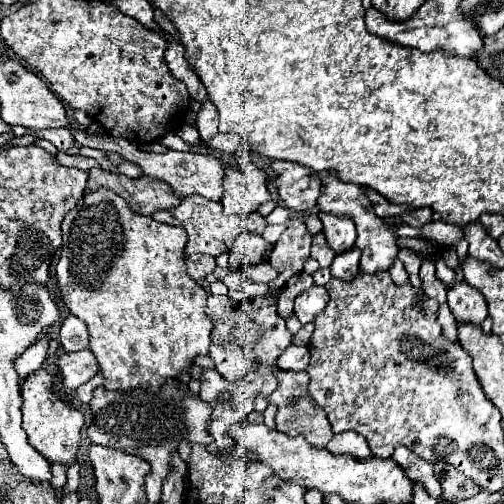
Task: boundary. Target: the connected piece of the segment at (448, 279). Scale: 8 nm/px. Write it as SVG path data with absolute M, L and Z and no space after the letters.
M438 259L436 261L436 277L442 281L442 283L452 283L454 281L454 271L444 263L444 259Z

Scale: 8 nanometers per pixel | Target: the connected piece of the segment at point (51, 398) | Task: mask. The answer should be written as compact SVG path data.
M44 369L34 371L26 381L22 383L20 389L22 395L22 415L24 415L24 431L28 433L28 443L42 455L46 457L48 463L60 463L66 467L72 467L76 463L76 453L80 445L80 429L84 425L84 415L58 399L52 391L52 375L48 375Z

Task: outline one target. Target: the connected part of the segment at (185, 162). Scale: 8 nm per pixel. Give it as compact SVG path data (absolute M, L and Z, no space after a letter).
M76 131L76 141L80 145L86 145L86 147L80 147L80 153L86 155L86 157L92 157L96 159L104 169L106 169L106 161L104 161L104 153L102 151L114 151L118 153L120 157L124 157L126 161L120 165L120 167L110 167L108 163L108 169L114 171L114 173L122 173L126 177L132 177L132 179L138 179L142 175L148 175L148 177L154 177L154 179L160 179L164 183L170 185L170 189L174 191L176 197L184 199L188 195L202 195L206 199L212 199L212 201L220 201L222 199L222 179L224 179L224 169L220 165L220 161L212 155L200 155L200 153L180 153L180 151L168 151L168 153L148 153L148 151L140 151L134 143L126 141L126 139L116 139L116 137L110 137L110 135L102 135L102 137L94 137L94 135L88 135L86 131Z

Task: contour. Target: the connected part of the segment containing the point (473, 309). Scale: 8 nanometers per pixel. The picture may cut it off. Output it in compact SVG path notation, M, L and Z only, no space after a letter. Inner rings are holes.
M464 281L448 289L448 305L458 323L480 327L488 317L486 301L482 299L482 295L478 295L478 291L474 291L474 287L466 285Z

